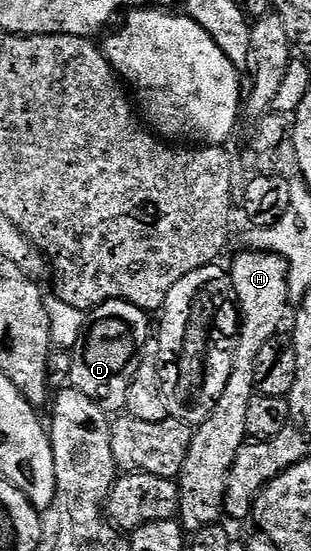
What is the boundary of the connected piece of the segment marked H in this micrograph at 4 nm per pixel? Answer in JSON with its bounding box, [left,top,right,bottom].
[176,249,291,533]

